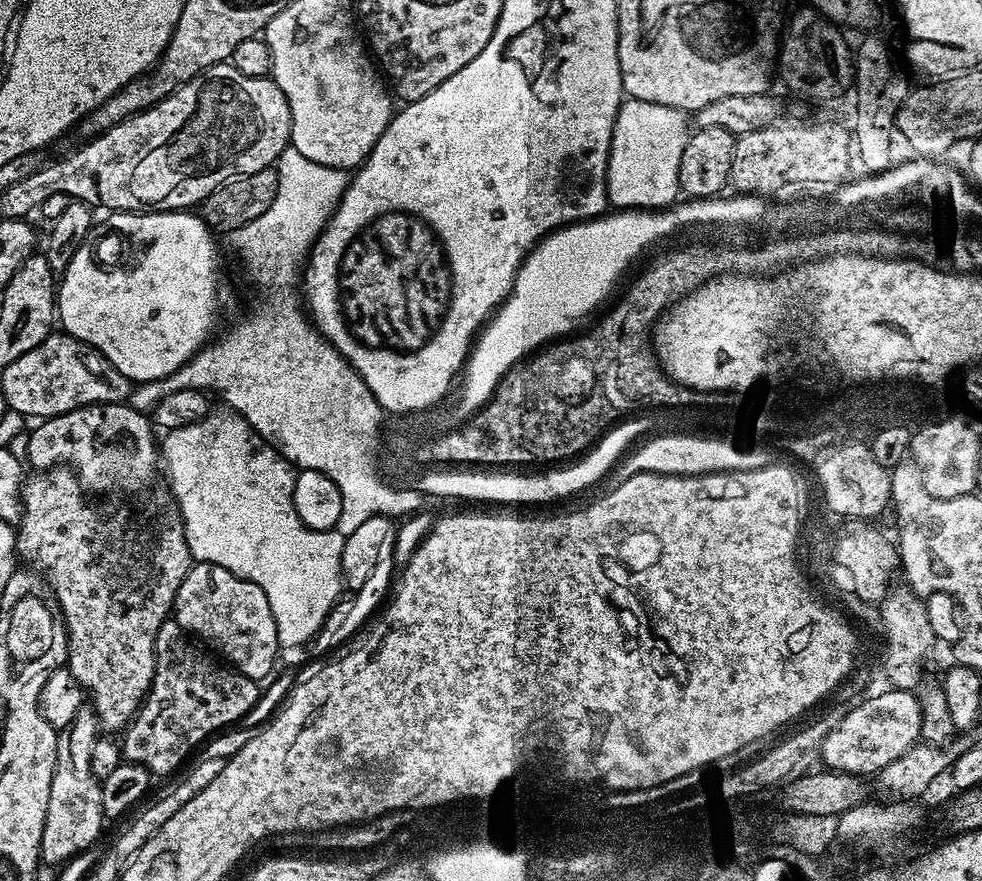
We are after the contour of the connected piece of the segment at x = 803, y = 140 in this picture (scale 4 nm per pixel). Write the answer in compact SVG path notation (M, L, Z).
M812 120L809 124L784 124L756 130L739 137L728 175L737 193L765 197L770 201L823 200L849 179L849 129L836 120Z

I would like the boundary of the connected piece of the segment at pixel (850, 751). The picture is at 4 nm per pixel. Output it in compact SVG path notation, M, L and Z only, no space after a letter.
M909 689L892 690L852 709L824 736L820 747L821 761L831 771L854 773L865 778L874 776L890 763L904 757L919 743L922 735L919 697Z

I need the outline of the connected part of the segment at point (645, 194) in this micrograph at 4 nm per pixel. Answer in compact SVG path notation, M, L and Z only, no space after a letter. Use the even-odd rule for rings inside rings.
M625 99L616 114L608 151L608 202L616 210L659 210L677 203L681 195L678 166L690 135L690 120L683 112L654 102Z

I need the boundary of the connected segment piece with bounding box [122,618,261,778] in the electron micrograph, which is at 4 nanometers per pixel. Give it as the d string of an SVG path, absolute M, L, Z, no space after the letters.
M169 618L156 635L156 669L152 679L152 688L140 706L140 711L132 717L123 729L122 756L129 764L140 764L153 777L164 776L172 772L211 732L240 720L256 704L260 696L261 685L255 680L246 678L242 673L224 667L220 674L210 668L212 658L209 653L175 619Z

